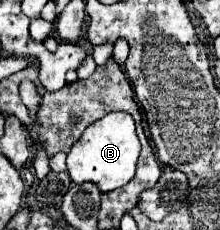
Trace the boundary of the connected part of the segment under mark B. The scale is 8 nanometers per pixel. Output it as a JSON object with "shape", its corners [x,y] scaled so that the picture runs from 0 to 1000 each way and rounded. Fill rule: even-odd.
{"shape":[[[505,483],[468,517],[414,535],[386,561],[386,578],[359,596],[359,613],[323,639],[323,657],[305,665],[305,743],[332,796],[414,787],[468,839],[486,839],[595,787],[595,770],[614,761],[632,657],[641,657],[641,630],[614,578],[605,509],[559,483]]]}

